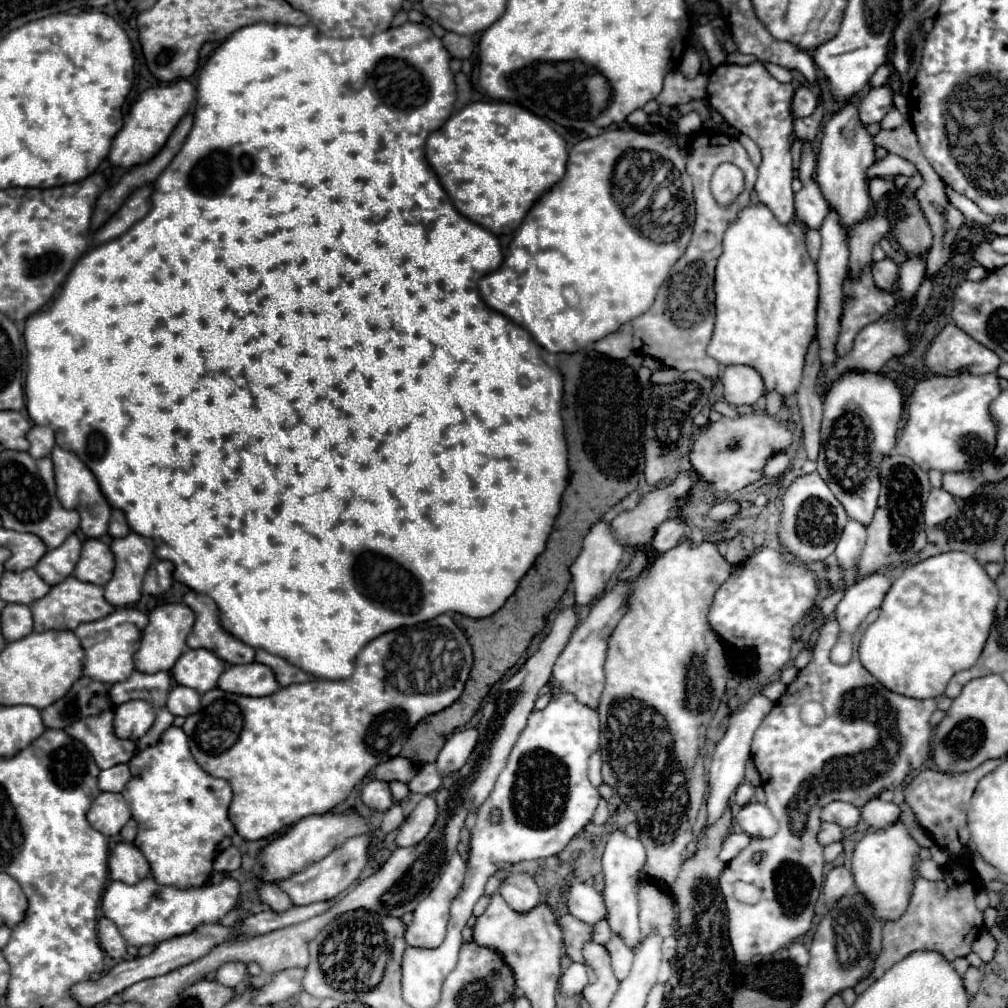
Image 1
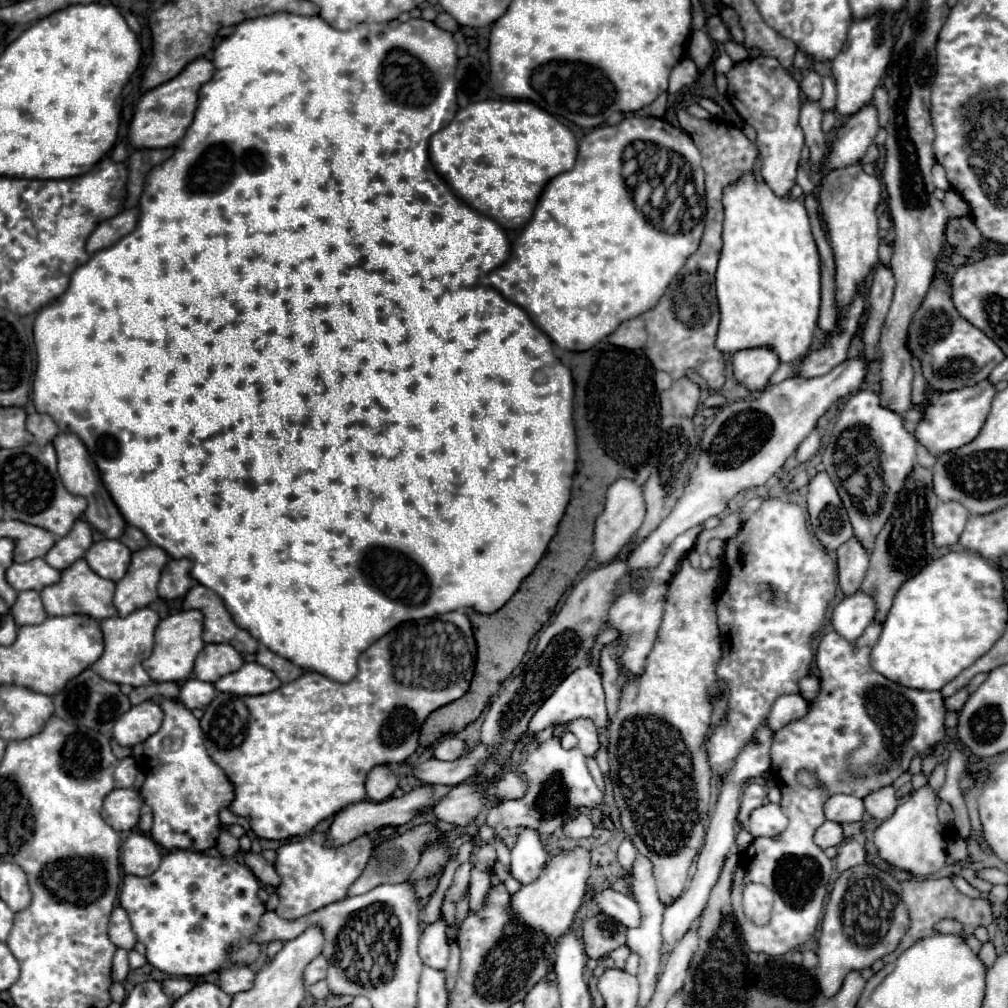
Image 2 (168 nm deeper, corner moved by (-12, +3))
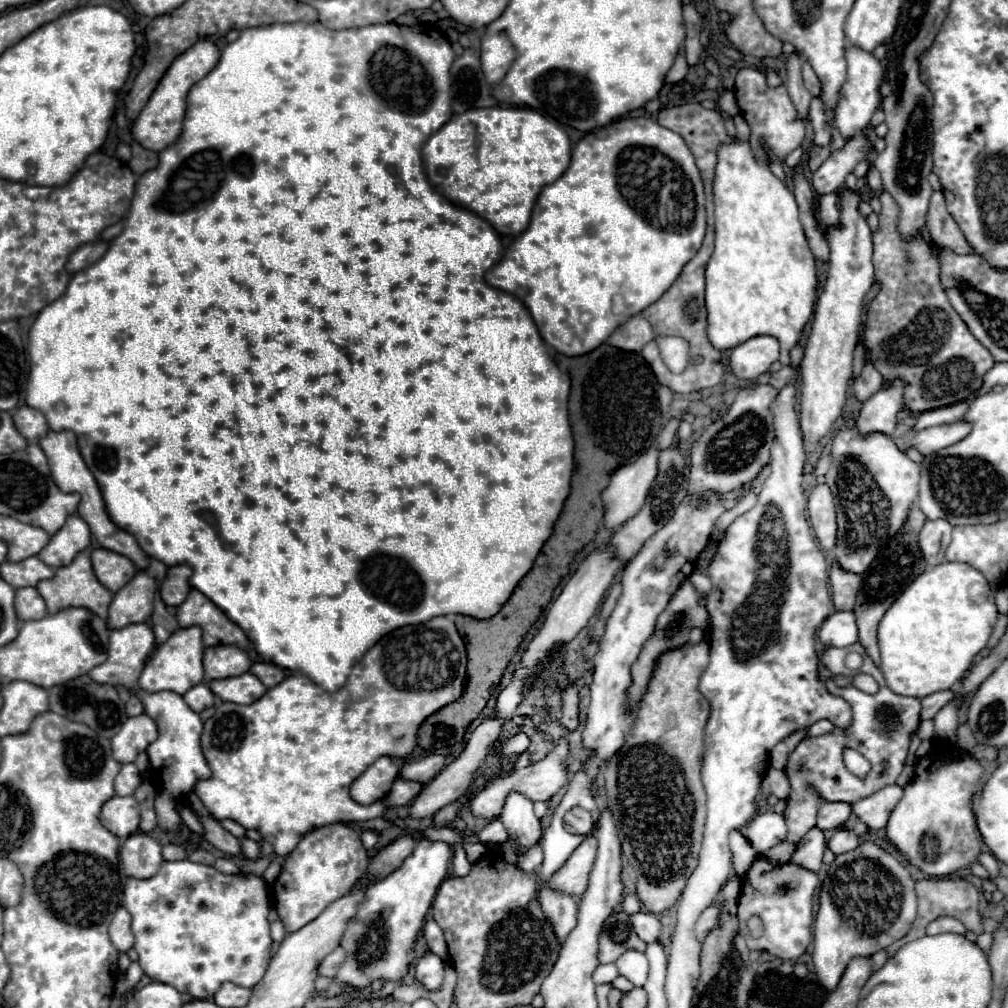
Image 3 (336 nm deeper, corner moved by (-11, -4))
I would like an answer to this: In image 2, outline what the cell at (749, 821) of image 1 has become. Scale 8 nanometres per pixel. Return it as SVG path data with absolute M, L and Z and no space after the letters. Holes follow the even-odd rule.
M766 803L750 813L748 831L754 837L776 837L788 827L788 817L782 813L780 805Z

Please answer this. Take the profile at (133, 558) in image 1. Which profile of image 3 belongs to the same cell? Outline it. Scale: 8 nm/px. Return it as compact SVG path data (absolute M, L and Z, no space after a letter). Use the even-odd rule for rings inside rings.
M137 572L127 586L115 592L115 598L109 606L109 628L123 628L135 622L147 622L153 612L157 584L147 572Z

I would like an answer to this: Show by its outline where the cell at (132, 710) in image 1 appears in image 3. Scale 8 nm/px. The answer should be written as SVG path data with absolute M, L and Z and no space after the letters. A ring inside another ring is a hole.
M147 716L127 718L123 728L111 738L113 756L117 762L133 762L139 752L143 752L157 736L157 724Z

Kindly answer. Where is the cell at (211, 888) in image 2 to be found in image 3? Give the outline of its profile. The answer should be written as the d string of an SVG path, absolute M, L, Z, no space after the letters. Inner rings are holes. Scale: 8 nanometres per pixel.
M191 860L163 862L163 868L147 878L129 878L123 890L123 906L131 914L135 950L143 972L157 982L171 984L199 1000L211 1000L223 982L253 988L265 974L271 958L269 936L269 896L267 884L255 874L223 874L213 866Z

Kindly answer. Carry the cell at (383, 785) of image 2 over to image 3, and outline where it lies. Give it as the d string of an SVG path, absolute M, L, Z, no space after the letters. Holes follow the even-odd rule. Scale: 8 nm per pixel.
M383 756L351 784L351 798L359 804L373 804L387 796L397 776L399 776L397 764L391 758Z

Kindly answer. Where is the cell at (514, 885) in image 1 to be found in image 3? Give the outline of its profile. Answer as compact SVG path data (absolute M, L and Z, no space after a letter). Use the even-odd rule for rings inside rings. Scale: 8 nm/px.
M511 794L507 798L505 810L501 814L501 822L509 832L511 848L517 856L531 850L537 842L541 842L541 822L533 814L533 802L521 794Z

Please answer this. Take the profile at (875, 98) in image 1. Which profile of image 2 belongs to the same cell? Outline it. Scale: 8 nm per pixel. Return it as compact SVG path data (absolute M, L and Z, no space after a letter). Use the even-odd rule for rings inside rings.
M868 105L868 109L860 109L856 117L850 117L846 125L838 129L826 159L826 167L842 169L842 167L858 163L866 155L868 147L874 143L878 129L880 129L878 113L874 105Z

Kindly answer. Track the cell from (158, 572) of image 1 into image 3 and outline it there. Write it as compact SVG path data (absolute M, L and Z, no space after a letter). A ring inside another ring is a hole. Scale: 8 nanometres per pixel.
M185 564L167 568L167 576L161 586L161 598L167 606L179 606L187 598L189 590L191 590L191 586L189 586L191 574L193 574L193 570Z

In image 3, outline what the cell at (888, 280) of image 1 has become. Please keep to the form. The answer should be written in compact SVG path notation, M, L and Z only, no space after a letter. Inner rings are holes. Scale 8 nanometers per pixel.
M865 360L861 376L853 384L853 392L855 392L857 400L865 402L873 392L877 392L881 388L881 380L883 380L883 376L875 368L875 364L871 364L871 360Z

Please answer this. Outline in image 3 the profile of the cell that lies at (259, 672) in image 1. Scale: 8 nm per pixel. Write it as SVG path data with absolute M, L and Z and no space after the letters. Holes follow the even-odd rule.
M251 672L227 680L211 680L209 688L221 700L235 704L253 704L259 696L263 696L263 692L267 692L267 686Z

